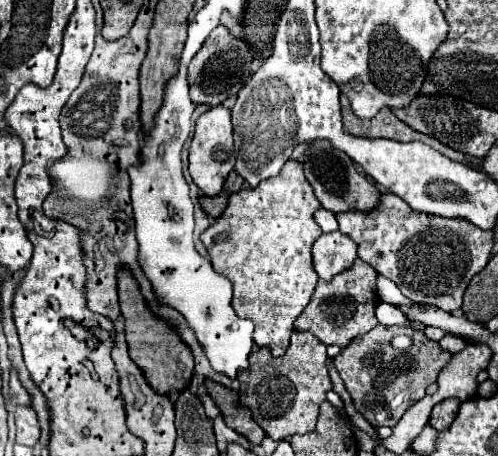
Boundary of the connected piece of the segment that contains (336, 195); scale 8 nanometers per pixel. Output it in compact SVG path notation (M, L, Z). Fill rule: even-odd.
M317 140L309 144L303 166L305 166L305 176L313 186L321 206L333 210L335 214L349 212L349 210L361 210L361 212L371 210L373 206L377 206L377 202L381 202L381 192L377 190L377 186L365 174L359 172L359 168L349 156L333 148L327 140Z

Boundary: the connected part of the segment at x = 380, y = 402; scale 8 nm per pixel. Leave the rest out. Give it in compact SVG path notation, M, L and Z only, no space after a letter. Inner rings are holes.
M379 324L373 328L373 332L353 338L353 342L349 342L349 346L345 346L333 358L355 408L377 428L393 428L405 410L425 396L427 386L437 380L443 366L451 360L449 352L445 352L437 342L425 338L423 334L413 334L413 344L407 350L393 348L389 340L391 336L399 334L399 330L403 332L405 328L385 328Z

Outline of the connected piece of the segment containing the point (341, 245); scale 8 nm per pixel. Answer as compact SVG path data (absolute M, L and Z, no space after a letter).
M341 232L321 234L313 246L315 272L321 280L331 280L335 274L347 270L357 258L357 246Z

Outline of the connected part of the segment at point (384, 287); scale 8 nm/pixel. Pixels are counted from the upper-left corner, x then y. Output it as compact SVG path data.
M383 276L377 278L377 294L381 298L381 302L387 302L387 304L393 304L393 306L421 306L425 308L425 304L413 304L409 302L409 298L405 298L399 290L399 286Z

